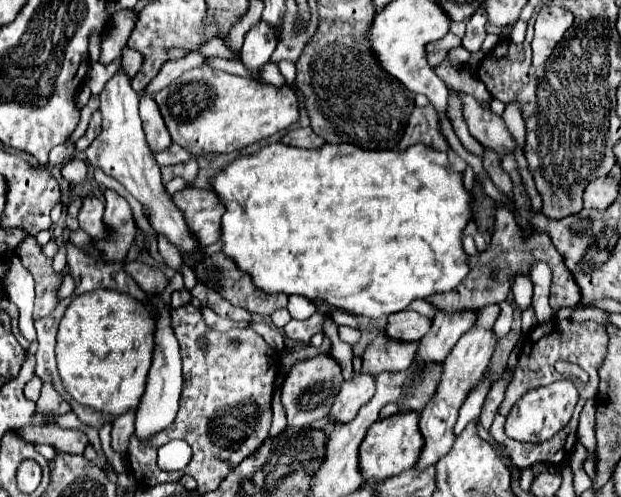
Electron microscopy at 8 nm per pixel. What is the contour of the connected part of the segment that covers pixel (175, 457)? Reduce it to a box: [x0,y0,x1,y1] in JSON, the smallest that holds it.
[158,440,192,471]

